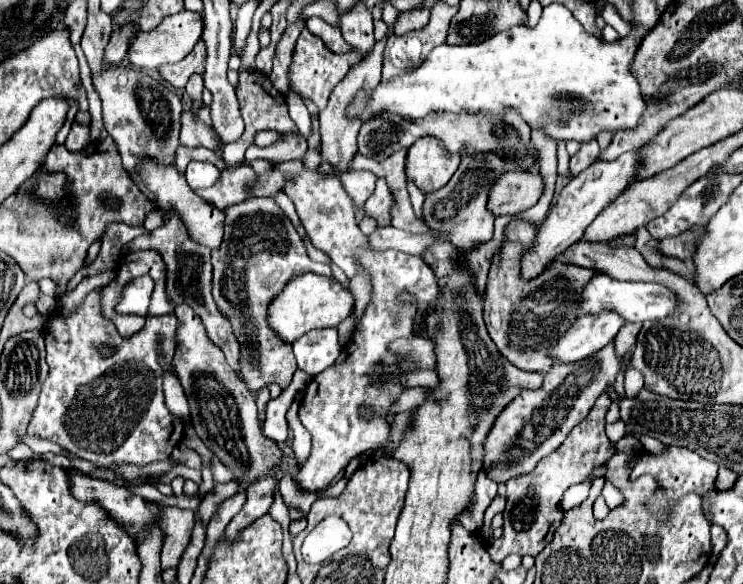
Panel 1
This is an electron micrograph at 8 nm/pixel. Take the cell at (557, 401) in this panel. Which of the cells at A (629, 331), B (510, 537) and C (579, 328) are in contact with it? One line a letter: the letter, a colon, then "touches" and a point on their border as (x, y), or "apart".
A: touches (615, 353)
B: touches (562, 442)
C: touches (587, 357)

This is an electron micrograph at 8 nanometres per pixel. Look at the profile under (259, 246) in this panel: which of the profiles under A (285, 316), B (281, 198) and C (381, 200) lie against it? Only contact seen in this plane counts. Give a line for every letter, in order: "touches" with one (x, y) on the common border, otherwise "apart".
A: touches (279, 293)
B: touches (284, 212)
C: apart

